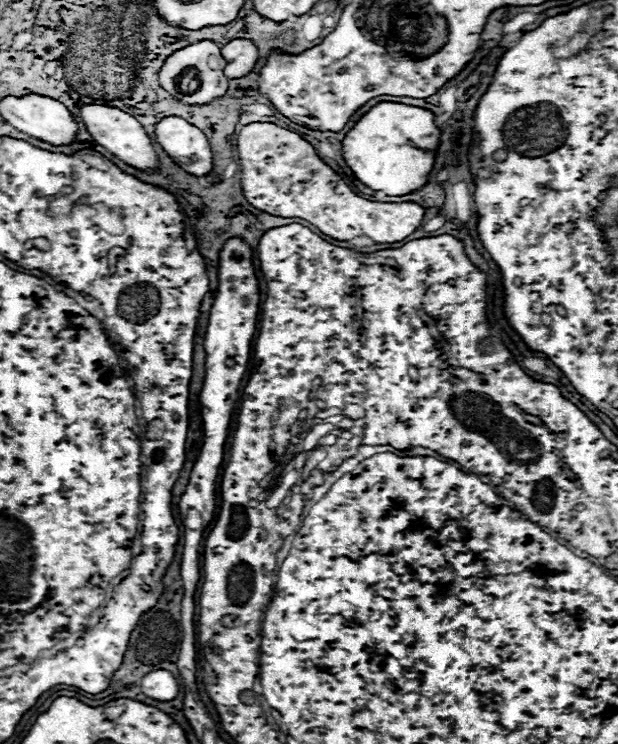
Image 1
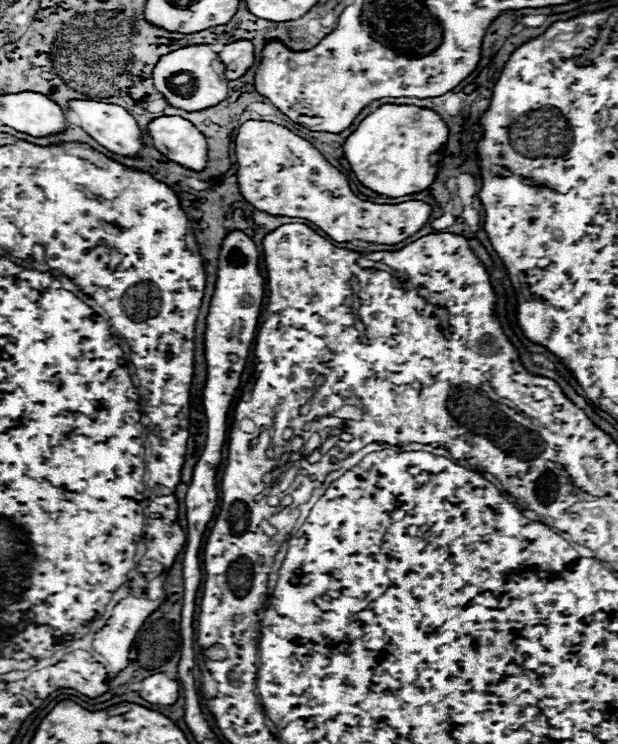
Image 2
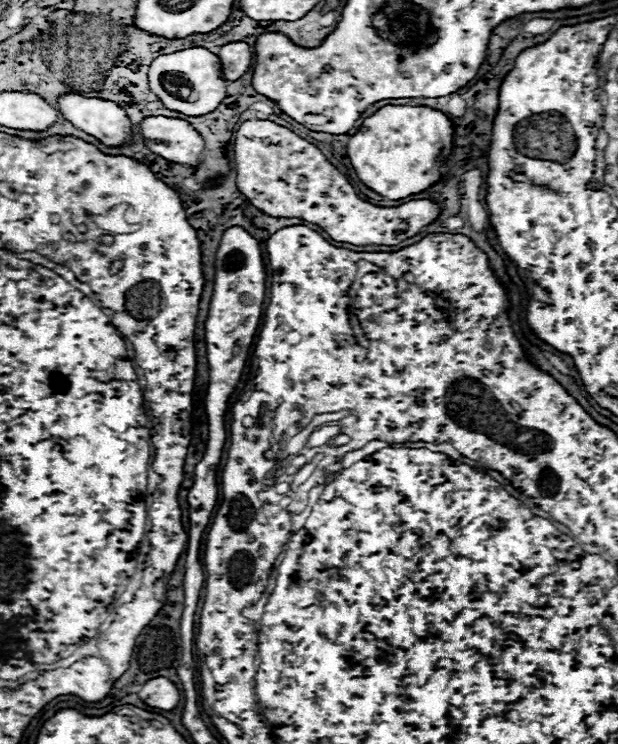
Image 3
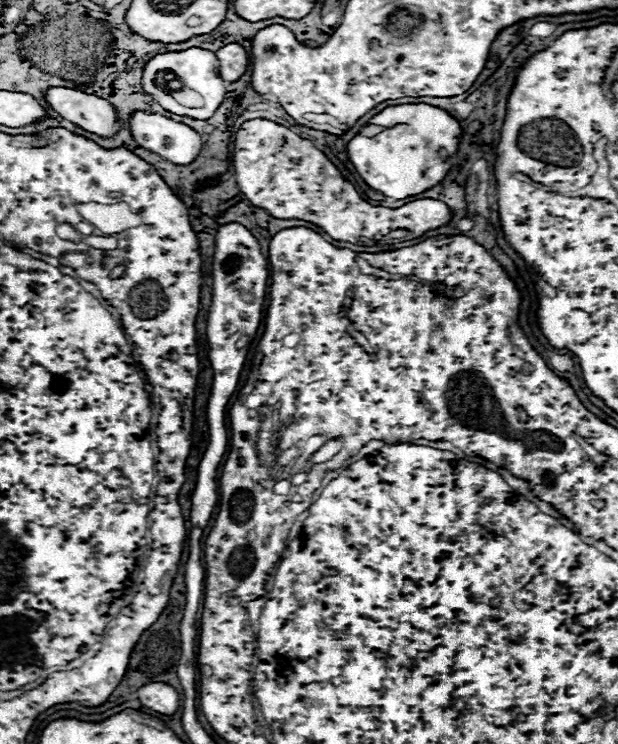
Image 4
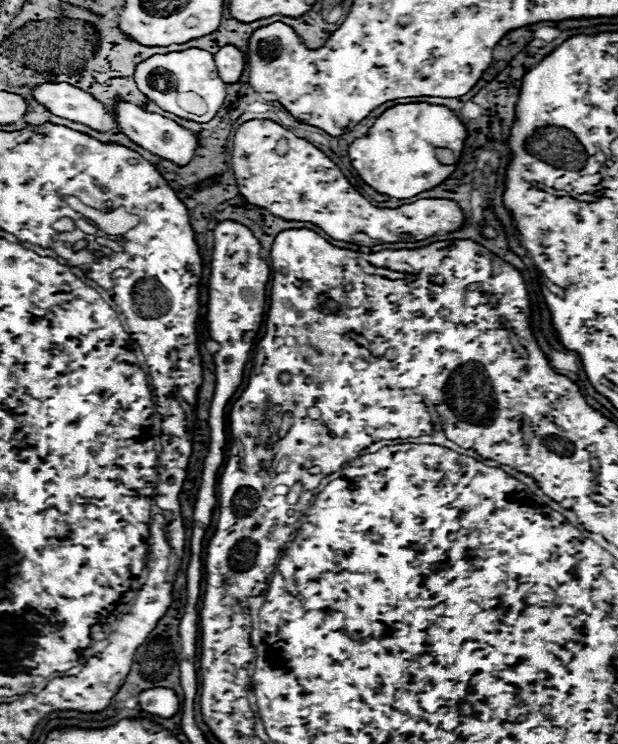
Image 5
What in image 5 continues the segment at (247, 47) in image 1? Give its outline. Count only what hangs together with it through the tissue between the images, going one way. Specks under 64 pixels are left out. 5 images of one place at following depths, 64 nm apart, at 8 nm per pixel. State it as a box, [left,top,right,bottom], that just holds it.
[214,44,244,84]

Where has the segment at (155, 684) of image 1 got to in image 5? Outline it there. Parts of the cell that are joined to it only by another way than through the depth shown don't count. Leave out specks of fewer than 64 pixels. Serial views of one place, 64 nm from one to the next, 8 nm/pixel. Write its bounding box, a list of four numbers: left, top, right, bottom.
[138,688,180,718]

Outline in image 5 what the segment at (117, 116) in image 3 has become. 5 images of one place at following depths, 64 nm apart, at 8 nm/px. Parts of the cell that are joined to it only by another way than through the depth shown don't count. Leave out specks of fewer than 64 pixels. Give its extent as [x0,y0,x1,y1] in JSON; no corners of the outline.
[32,82,104,130]

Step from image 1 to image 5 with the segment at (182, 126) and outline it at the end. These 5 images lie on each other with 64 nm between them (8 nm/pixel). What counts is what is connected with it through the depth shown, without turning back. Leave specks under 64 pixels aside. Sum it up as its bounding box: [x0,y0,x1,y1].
[114,100,198,166]

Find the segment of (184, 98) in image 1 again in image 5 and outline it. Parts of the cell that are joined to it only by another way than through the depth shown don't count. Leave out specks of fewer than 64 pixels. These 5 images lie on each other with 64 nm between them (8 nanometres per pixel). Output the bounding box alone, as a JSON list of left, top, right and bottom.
[134,48,226,122]

